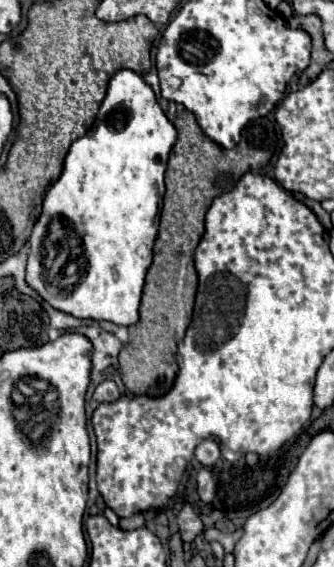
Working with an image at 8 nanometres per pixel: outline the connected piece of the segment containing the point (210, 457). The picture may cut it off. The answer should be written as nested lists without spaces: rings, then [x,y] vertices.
[[[203,440],[197,448],[195,448],[195,458],[203,464],[203,466],[213,466],[219,458],[219,444],[215,440]]]

